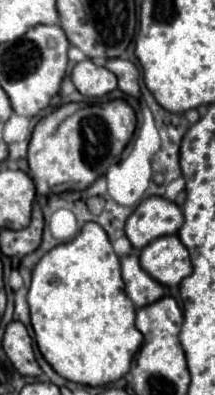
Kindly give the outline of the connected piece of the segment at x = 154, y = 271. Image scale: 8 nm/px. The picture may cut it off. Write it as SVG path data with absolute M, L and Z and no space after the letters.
M163 235L151 241L139 255L141 267L161 285L179 285L183 277L191 275L191 261L187 247L177 235Z

